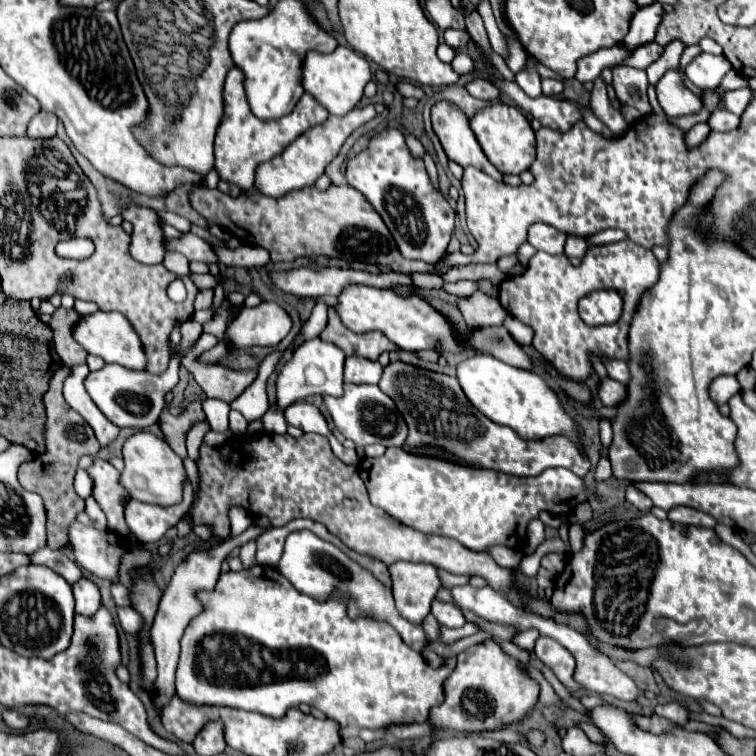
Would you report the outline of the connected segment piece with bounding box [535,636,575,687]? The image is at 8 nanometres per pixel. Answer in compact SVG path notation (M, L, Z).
M539 636L535 643L537 657L559 677L559 681L567 687L567 683L573 683L573 671L575 671L575 657L555 639L549 636Z

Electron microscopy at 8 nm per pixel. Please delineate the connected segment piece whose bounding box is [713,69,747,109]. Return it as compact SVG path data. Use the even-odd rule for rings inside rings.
M729 71L725 77L723 77L723 81L721 81L721 85L719 87L715 87L713 91L719 95L719 109L723 109L725 107L725 101L723 101L723 93L725 91L733 91L733 89L739 89L739 87L747 87L747 79L745 77L741 77L737 71Z

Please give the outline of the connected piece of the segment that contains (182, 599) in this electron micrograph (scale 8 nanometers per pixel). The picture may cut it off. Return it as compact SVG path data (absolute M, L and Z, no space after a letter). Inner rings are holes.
M249 527L242 534L229 538L229 541L221 541L209 549L197 551L197 553L189 553L185 561L179 563L179 567L175 569L165 593L163 593L163 603L159 603L159 615L155 615L155 623L151 627L151 643L155 643L155 659L157 659L157 683L155 687L159 687L157 691L157 705L163 705L163 699L167 699L167 695L171 695L171 691L175 689L175 667L179 661L179 639L185 631L185 627L189 625L189 621L199 615L199 611L203 611L203 603L199 603L199 599L195 597L197 591L213 591L219 573L221 573L221 563L227 557L227 553L238 546L242 546L250 540L259 537L259 533L263 533L265 527Z

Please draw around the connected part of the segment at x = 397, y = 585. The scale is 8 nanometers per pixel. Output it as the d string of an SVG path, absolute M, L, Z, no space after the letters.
M399 561L389 565L389 575L397 611L405 619L415 619L421 623L423 617L431 611L435 593L443 587L437 567Z

